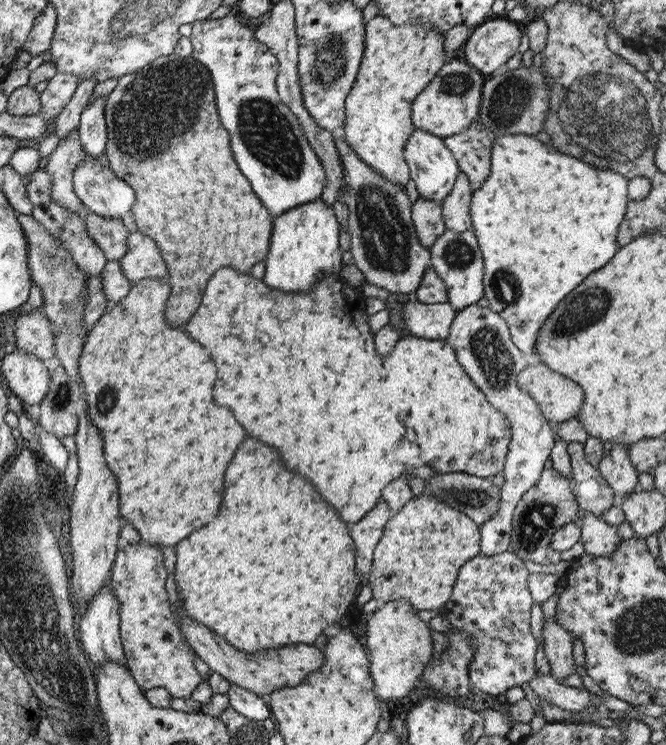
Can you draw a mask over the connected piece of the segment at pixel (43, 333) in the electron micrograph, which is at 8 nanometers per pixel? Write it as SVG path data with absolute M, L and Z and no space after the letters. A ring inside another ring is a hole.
M38 310L17 315L14 334L19 351L37 356L41 361L54 356L54 334Z

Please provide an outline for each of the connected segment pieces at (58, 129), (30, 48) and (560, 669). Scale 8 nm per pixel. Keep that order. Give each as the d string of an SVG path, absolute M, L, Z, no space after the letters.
M87 78L81 80L75 87L75 92L71 95L64 108L56 115L55 132L60 140L65 140L65 136L77 128L81 112L83 112L86 102L93 92L94 86L97 84L95 78Z
M47 5L35 17L33 26L22 44L22 50L33 56L46 55L50 47L56 23L56 12L51 5Z
M555 616L544 620L542 624L543 652L549 662L549 674L554 679L561 680L574 673L573 658L571 658L571 638L559 624Z

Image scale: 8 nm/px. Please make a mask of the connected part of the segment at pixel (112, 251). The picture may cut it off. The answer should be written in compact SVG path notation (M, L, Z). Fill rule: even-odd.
M87 212L84 214L85 232L103 252L105 260L118 260L127 252L125 237L131 233L119 220L101 218L97 214Z

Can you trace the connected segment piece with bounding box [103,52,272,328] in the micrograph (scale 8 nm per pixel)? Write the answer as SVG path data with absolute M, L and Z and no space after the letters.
M174 52L167 54L167 56L159 56L151 62L147 62L143 68L131 72L131 74L125 74L121 76L117 81L113 90L107 95L105 100L105 106L103 110L103 117L105 118L105 128L107 132L104 158L109 164L109 170L119 178L123 180L125 184L129 184L135 192L135 200L131 204L131 216L135 221L137 231L145 236L151 238L155 242L155 246L159 248L161 258L165 262L165 268L167 268L167 275L165 275L164 281L169 286L170 294L167 297L167 302L164 308L164 322L167 326L175 328L175 326L181 326L183 322L188 322L191 316L196 312L197 302L201 300L201 292L203 292L203 286L207 282L207 278L217 270L217 268L233 268L235 272L239 274L245 274L251 270L253 264L263 261L269 250L269 241L271 234L271 218L272 216L261 206L261 202L255 198L255 194L251 192L247 180L241 176L241 172L237 170L233 158L231 158L231 150L229 150L229 142L227 142L227 131L221 126L219 118L216 112L214 86L211 82L210 74L208 71L195 60L192 56L181 58Z

